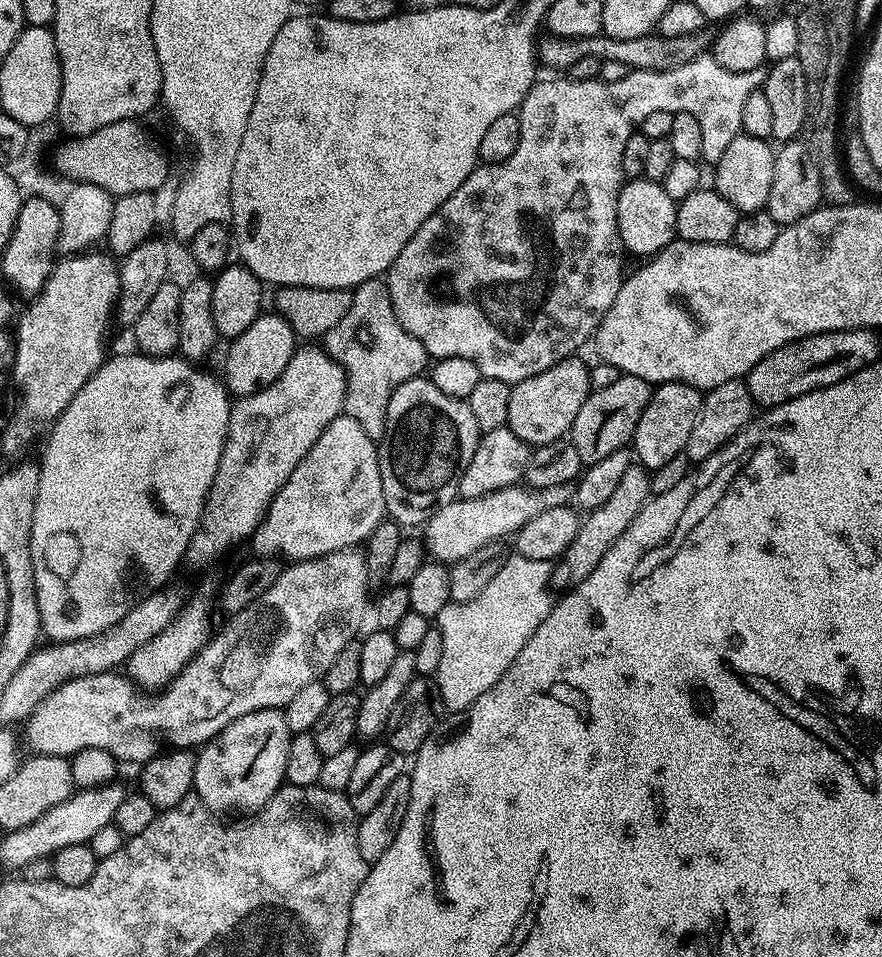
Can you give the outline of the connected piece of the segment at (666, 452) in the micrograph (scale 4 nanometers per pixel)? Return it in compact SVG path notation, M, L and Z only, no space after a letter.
M682 382L655 385L650 402L646 402L646 410L642 410L642 418L638 418L638 426L632 435L635 459L645 469L655 470L683 453L686 442L690 442L690 433L694 431L694 422L698 422L703 401L701 389L694 386Z

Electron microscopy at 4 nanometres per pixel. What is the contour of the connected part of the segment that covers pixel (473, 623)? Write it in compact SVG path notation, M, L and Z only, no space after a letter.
M509 556L474 602L449 602L434 617L435 627L442 634L442 662L438 662L434 679L440 691L440 703L449 713L462 713L475 700L482 698L482 694L506 674L532 632L538 630L544 621L545 609L532 608L532 596L547 594L553 561L534 562L534 558Z

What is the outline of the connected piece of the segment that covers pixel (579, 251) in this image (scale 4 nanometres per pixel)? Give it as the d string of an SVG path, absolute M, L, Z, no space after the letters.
M701 54L701 55L699 55L699 56L696 56L696 57L695 57L695 58L694 58L694 59L693 59L693 60L690 60L690 61L688 61L688 62L686 62L686 63L685 63L685 64L684 64L684 65L676 65L676 66L674 66L674 67L673 67L673 68L670 68L670 69L662 69L662 70L660 70L660 71L656 71L656 70L654 70L654 69L646 69L646 70L644 70L644 71L635 71L635 70L632 70L632 71L629 71L629 74L628 74L628 76L627 76L627 77L626 77L626 78L622 78L622 79L621 79L621 80L619 80L619 81L618 81L618 82L610 82L610 83L609 83L609 84L607 84L607 83L606 83L606 81L604 81L604 80L601 80L601 79L599 79L599 78L597 78L597 79L594 79L594 80L587 80L587 81L586 81L586 82L578 82L578 81L576 81L576 80L570 80L570 79L567 79L567 78L561 78L561 80L544 80L544 79L541 79L541 80L540 80L540 81L539 81L539 82L537 82L537 83L535 83L535 84L533 84L533 86L532 86L532 89L531 89L531 90L529 90L529 92L528 92L528 93L527 93L527 94L526 94L526 98L525 98L525 99L524 99L524 100L523 100L523 102L522 102L522 103L521 103L521 104L520 104L520 107L519 107L519 109L518 109L518 115L519 115L519 118L520 118L520 125L521 125L521 126L522 126L522 138L518 138L518 150L514 150L514 154L510 154L510 158L506 158L506 162L502 162L502 163L501 163L501 164L480 164L480 165L479 165L479 166L477 166L477 168L476 168L476 169L474 169L474 170L473 170L473 171L472 171L472 172L471 172L471 174L470 174L470 175L468 175L468 177L467 177L467 178L466 178L466 182L462 182L462 186L458 186L458 190L454 190L454 194L453 194L453 195L452 195L452 196L451 196L451 197L450 197L450 198L446 198L446 202L442 202L442 206L438 206L438 210L437 210L437 211L436 211L436 212L435 212L435 213L434 213L434 214L430 214L430 218L426 218L426 222L422 222L422 226L421 226L421 227L420 227L420 228L419 228L419 229L418 229L418 231L416 231L416 233L415 233L415 234L414 234L414 238L410 238L410 242L406 242L406 246L402 246L402 254L398 254L398 258L394 258L394 262L393 262L393 263L392 263L392 265L391 265L391 266L389 266L389 267L388 267L388 270L387 270L387 273L386 273L386 283L387 283L387 285L388 285L388 289L389 289L389 290L390 290L390 298L391 298L391 299L392 299L392 309L393 309L393 310L394 310L394 314L395 314L395 315L396 315L396 317L397 317L397 318L398 318L398 322L399 322L399 323L400 323L400 325L402 325L402 327L403 327L403 328L404 328L404 329L406 329L406 331L408 331L408 332L409 332L409 333L410 333L410 334L414 334L414 338L418 338L418 342L422 342L422 346L423 346L423 347L424 347L424 349L426 349L426 350L427 350L427 351L428 351L428 355L429 355L429 357L432 357L432 358L435 358L435 359L436 359L436 360L441 360L441 359L442 359L442 358L454 358L454 357L455 357L455 356L457 356L457 357L458 357L458 358L470 358L470 359L471 359L471 360L472 360L472 361L474 361L474 362L475 362L475 364L476 364L476 365L477 365L477 366L478 366L478 370L479 370L479 371L480 371L480 375L481 375L481 377L483 377L483 379L486 379L486 380L501 380L501 381L502 381L502 382L506 382L506 383L507 383L507 384L509 384L509 386L511 386L511 385L514 385L514 384L517 384L517 383L518 383L518 382L522 382L522 381L523 381L523 380L525 380L525 379L526 379L526 378L530 378L530 377L531 377L531 376L533 376L533 375L534 375L534 374L542 374L542 370L546 370L546 369L547 369L547 368L549 368L549 367L550 367L550 366L554 366L554 365L555 365L555 364L557 364L557 362L558 362L558 361L560 361L560 360L565 360L565 359L566 359L566 357L567 357L567 356L575 356L575 355L577 355L577 353L579 353L579 352L580 352L580 351L581 351L581 350L580 350L580 349L579 349L579 348L580 348L580 347L582 347L582 346L583 346L583 344L584 344L584 343L586 343L586 342L587 342L587 340L588 340L588 343L589 343L589 340L590 340L590 338L592 338L592 337L595 337L595 334L596 334L596 330L597 330L597 328L599 328L599 326L600 326L600 323L601 323L601 322L602 322L602 318L603 318L603 317L604 317L604 315L605 315L605 314L606 314L606 310L610 310L610 306L614 306L614 298L618 298L618 290L619 290L619 289L620 289L620 286L621 286L621 283L622 283L622 277L623 277L623 276L624 276L624 275L625 275L625 272L626 272L626 269L624 269L624 259L626 259L626 253L625 253L625 251L624 251L624 244L623 244L623 242L622 242L622 241L621 241L621 240L620 240L620 231L619 231L619 230L618 230L618 218L617 218L617 217L616 217L616 211L617 211L617 210L618 210L618 194L619 194L619 193L620 193L620 190L621 190L621 187L622 187L622 185L623 185L623 184L624 184L624 183L625 183L625 180L626 180L626 177L625 177L625 174L624 174L624 171L623 171L623 170L622 170L622 150L623 150L623 149L624 149L624 148L625 148L625 147L626 147L626 138L630 138L630 134L631 134L631 133L632 133L632 132L634 132L634 131L637 131L637 128L638 128L638 125L639 125L639 123L640 123L640 121L641 121L641 119L642 119L642 117L643 117L643 116L645 116L645 115L646 115L646 114L654 114L654 110L658 110L658 109L659 109L659 108L667 108L667 109L668 109L668 111L669 111L669 112L671 112L671 113L673 113L673 114L675 114L675 113L678 113L678 112L685 112L685 113L686 113L686 114L694 114L694 118L695 118L695 119L696 119L696 121L697 121L697 122L698 122L698 126L702 126L702 160L703 160L703 163L704 163L704 164L705 164L705 165L707 165L707 164L706 164L706 163L708 163L708 164L709 164L709 166L715 166L715 165L716 165L716 164L717 164L717 163L719 163L719 161L720 161L720 159L721 159L721 158L722 158L722 154L726 154L726 146L730 146L730 142L734 142L734 138L735 138L735 137L736 137L736 136L739 136L739 135L741 135L741 132L742 132L742 110L743 110L743 109L745 109L745 107L746 107L746 98L750 98L750 94L754 94L754 93L755 93L755 92L759 92L759 91L761 91L761 89L763 89L763 87L764 87L764 77L765 77L765 75L766 75L766 72L765 72L765 69L764 69L764 68L755 68L755 69L754 69L754 70L750 70L750 71L749 71L749 72L735 72L735 71L734 71L734 70L726 70L726 66L718 66L718 62L717 62L717 61L716 61L716 59L715 59L715 58L714 58L714 57L712 57L712 55L710 55L710 54Z

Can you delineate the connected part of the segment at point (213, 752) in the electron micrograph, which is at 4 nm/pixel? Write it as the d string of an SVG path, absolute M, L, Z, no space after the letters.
M267 708L266 710L258 710L250 714L242 714L242 718L230 722L230 726L223 728L215 738L209 740L207 744L199 749L196 758L196 769L194 770L194 792L197 797L200 795L199 803L216 814L226 811L227 808L252 808L251 810L263 808L264 803L278 791L281 784L285 783L284 771L286 770L286 750L288 749L289 739L290 733L286 726L286 718L284 717L283 711L279 708Z

